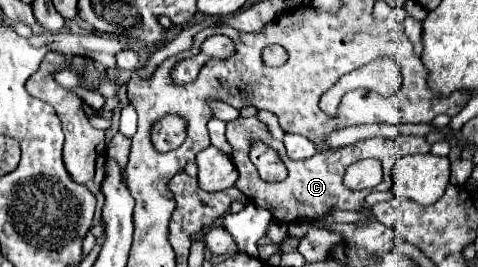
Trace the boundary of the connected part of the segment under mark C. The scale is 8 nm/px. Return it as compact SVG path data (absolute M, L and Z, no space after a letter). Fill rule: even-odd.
M239 117L235 121L227 123L227 143L233 149L233 161L237 165L239 171L239 179L235 183L235 187L239 191L243 191L247 195L247 199L260 207L269 209L277 221L285 221L291 223L295 219L315 219L319 215L327 215L333 209L341 209L341 211L357 211L365 197L371 191L387 191L392 185L391 167L393 163L403 157L403 155L413 155L413 153L429 153L431 151L431 143L425 141L425 137L413 137L413 135L399 135L395 139L383 139L383 137L373 137L367 141L359 141L353 145L345 145L339 149L329 149L329 151L317 151L313 157L303 159L303 161L293 161L285 155L283 151L283 143L273 139L267 125L263 121L259 121L257 117ZM251 139L259 139L265 145L273 147L277 151L277 155L285 161L285 167L289 169L289 175L285 181L281 183L267 183L259 177L255 165L249 159L249 143ZM365 157L375 157L381 161L383 165L383 181L375 187L375 189L365 189L365 191L351 191L343 185L343 175L345 169Z

